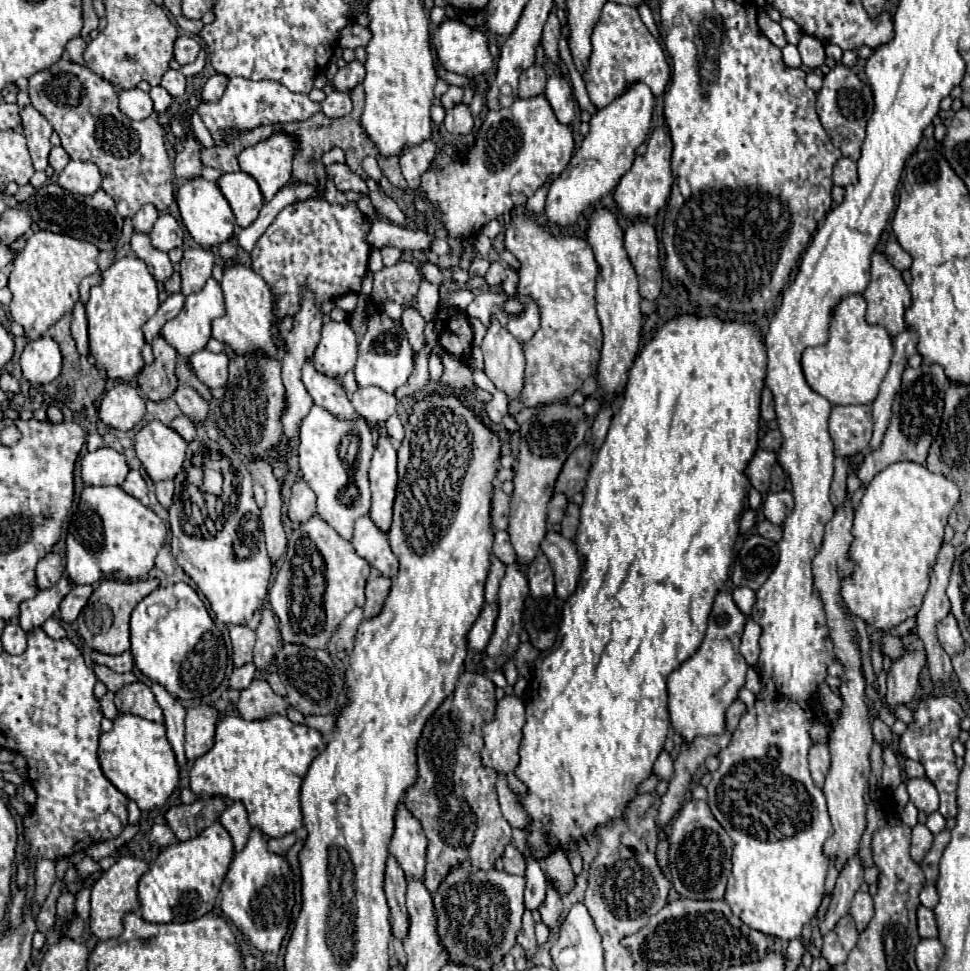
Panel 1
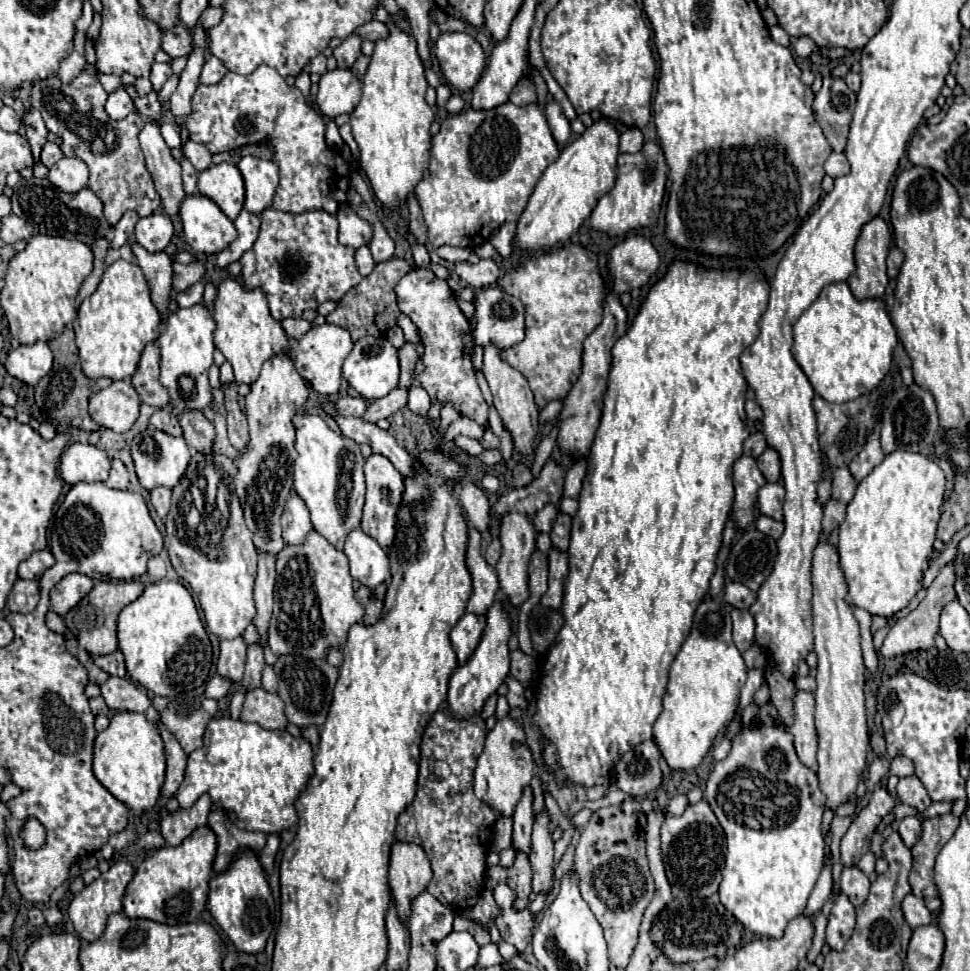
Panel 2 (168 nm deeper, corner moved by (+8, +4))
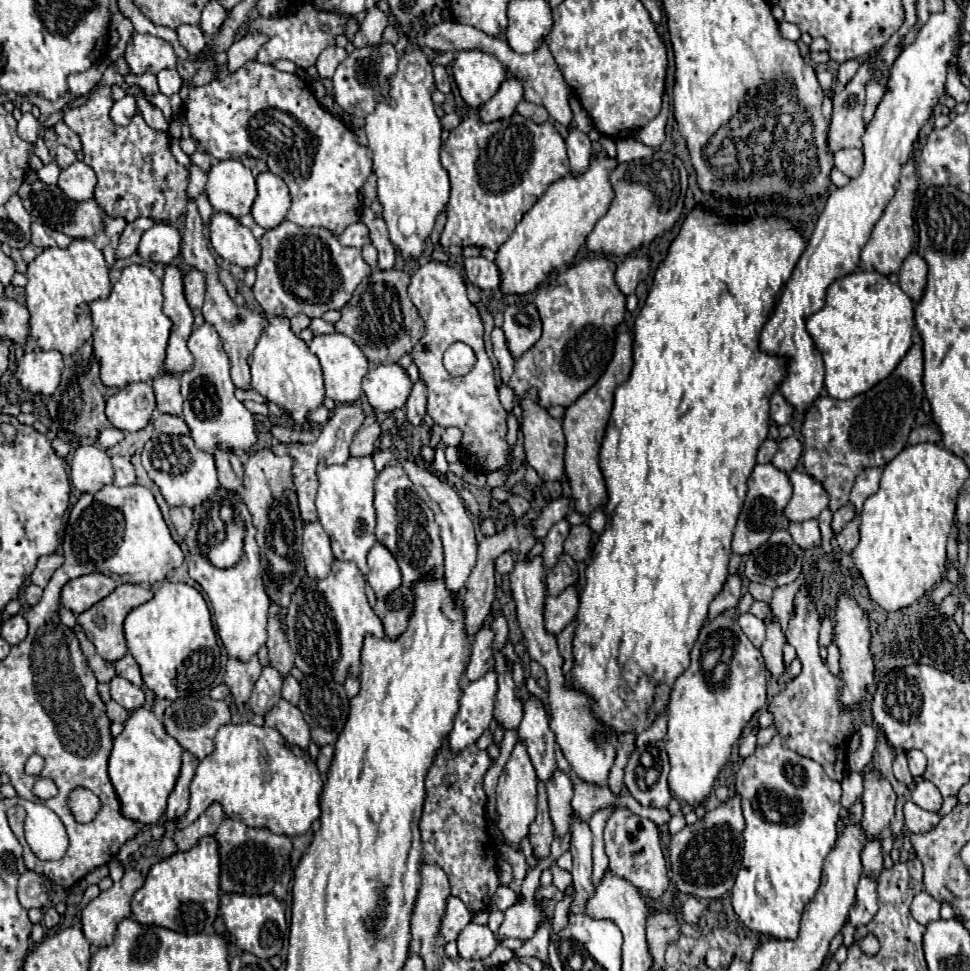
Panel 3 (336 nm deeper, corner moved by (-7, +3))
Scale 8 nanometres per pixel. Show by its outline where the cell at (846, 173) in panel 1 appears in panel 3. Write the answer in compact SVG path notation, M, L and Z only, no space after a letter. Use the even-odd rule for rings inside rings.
M846 147L846 149L836 151L836 153L834 153L834 165L836 165L836 169L840 169L840 171L842 171L844 175L848 175L848 177L860 175L862 165L864 165L862 149Z

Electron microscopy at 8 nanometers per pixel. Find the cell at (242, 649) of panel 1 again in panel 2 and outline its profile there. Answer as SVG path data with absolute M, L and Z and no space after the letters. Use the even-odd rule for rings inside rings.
M243 638L221 640L221 654L217 660L217 672L233 682L241 682L245 668L247 644Z

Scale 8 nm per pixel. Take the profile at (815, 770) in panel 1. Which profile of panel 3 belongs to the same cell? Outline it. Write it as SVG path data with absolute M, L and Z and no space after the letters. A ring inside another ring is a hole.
M816 579L812 585L806 581L800 585L794 597L794 617L788 623L786 639L796 649L798 659L802 661L802 673L786 683L786 687L768 705L768 711L774 717L778 735L788 735L788 749L796 751L802 757L814 759L824 767L828 777L840 781L846 769L846 743L848 735L852 735L852 723L856 723L856 715L852 715L852 711L840 711L840 703L836 703L836 695L840 695L840 675L830 673L818 651L818 631L822 617L814 593L820 593L820 589L820 579Z

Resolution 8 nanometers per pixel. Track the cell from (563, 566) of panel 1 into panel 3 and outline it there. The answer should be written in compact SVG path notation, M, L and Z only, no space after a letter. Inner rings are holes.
M568 587L556 599L544 601L544 627L548 633L558 635L578 613L578 589Z

